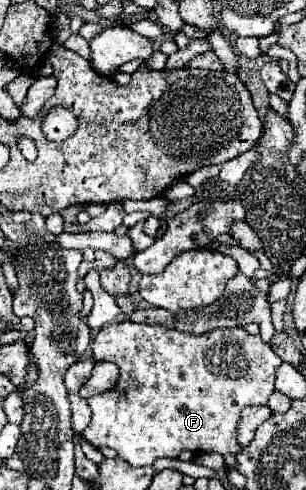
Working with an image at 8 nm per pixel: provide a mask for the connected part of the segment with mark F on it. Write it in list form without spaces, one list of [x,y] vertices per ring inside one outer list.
[[[117,322],[117,324],[109,324],[105,328],[99,330],[99,334],[93,340],[93,356],[95,358],[105,358],[113,364],[119,366],[119,382],[113,390],[107,390],[103,394],[98,394],[87,399],[89,407],[91,408],[92,418],[89,426],[82,432],[83,437],[87,438],[95,448],[101,446],[109,446],[113,450],[117,450],[117,454],[129,462],[131,466],[147,466],[157,458],[177,458],[181,450],[189,448],[193,452],[219,452],[219,454],[241,454],[243,448],[239,446],[237,440],[237,426],[239,426],[239,412],[243,406],[247,404],[267,404],[267,398],[273,394],[273,382],[275,382],[275,370],[277,366],[283,362],[269,344],[265,344],[259,336],[251,336],[247,334],[243,328],[225,328],[225,330],[213,330],[201,336],[193,336],[187,332],[179,332],[179,330],[169,330],[163,326],[149,326],[149,324],[133,324],[133,322]]]

